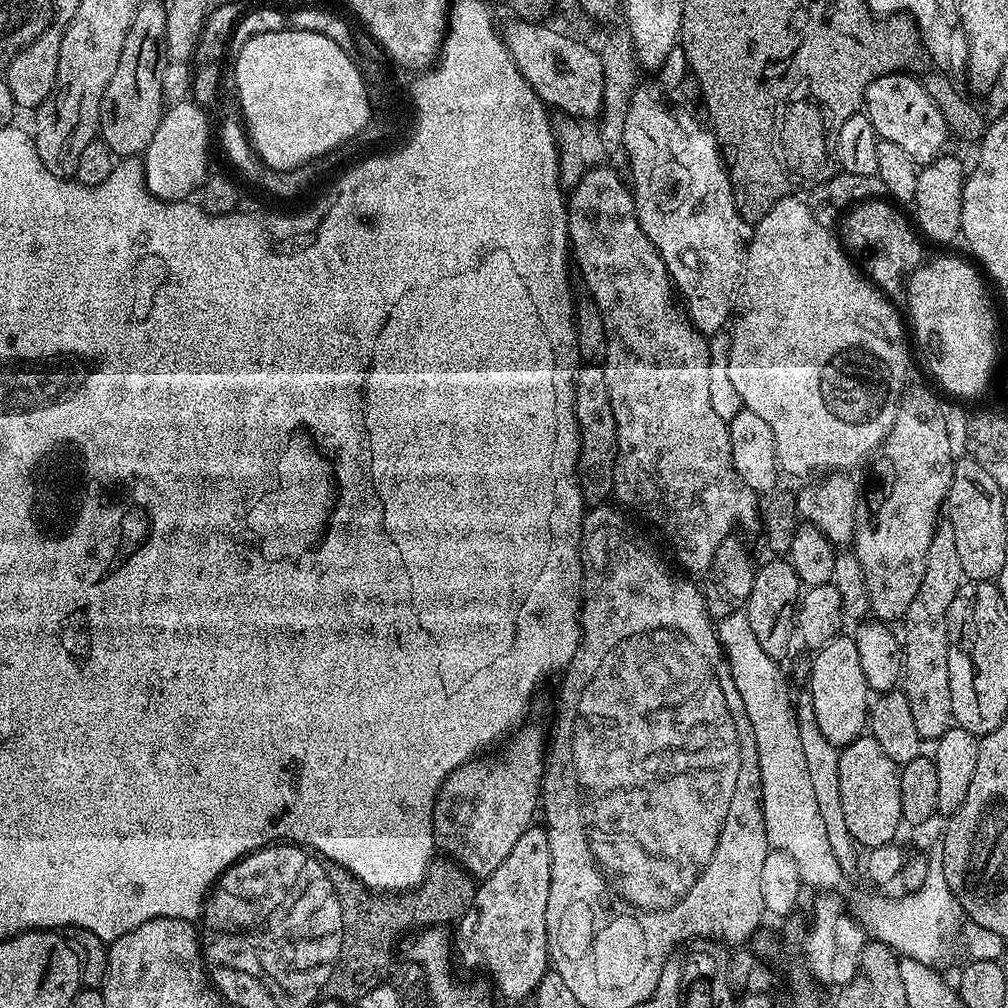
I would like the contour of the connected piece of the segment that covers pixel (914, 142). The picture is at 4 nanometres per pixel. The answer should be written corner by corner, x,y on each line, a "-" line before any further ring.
891,72
889,76
879,76
879,78
877,78
876,81
873,82
873,84
871,84
871,86
867,88
866,91
864,91
863,107
866,109
866,115
868,117
868,121
871,122
872,125
874,126
876,135
877,137
879,137
881,141
889,140
889,142
892,143
894,147
901,148
901,150
904,151
905,154
908,155
909,158
912,160
924,160
920,162
928,162
931,161
928,160
931,158
931,156
936,156
939,154
940,147
942,147
944,144
944,139
946,138
949,139
950,133
948,130
948,124
942,118
942,114
938,110
938,106
934,103
934,101
932,101
932,96
928,91
926,91
923,83
921,83
921,81
917,79
917,77
915,80
915,78
912,76
904,76
904,75
908,74
901,74
900,72

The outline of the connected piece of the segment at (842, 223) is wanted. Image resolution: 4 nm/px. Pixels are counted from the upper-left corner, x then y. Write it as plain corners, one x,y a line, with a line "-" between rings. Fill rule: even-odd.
873,198
856,203
843,213
838,224
839,239
860,255
865,268
863,271
872,272
871,283
884,290
894,287
899,280
901,283
925,259
917,229
910,223
909,217
907,220
898,209
891,208
887,202
884,198

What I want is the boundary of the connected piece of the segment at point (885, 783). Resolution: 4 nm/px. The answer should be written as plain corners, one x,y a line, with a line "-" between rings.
862,734
853,744
847,744
839,753
838,778
840,779
840,792
842,811
845,815
846,830
861,849
871,850
893,843
897,838
896,831
902,828
902,802
900,801
900,777
898,766
878,746
871,735

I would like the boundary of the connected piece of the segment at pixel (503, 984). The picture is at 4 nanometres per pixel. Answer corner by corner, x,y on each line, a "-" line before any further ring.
529,826
514,842
514,850
489,876
483,877
480,889
474,892
476,921
472,928
477,940
468,940
464,944
464,964
468,968
485,968
496,979
496,988
508,1000
524,1000
535,993
538,982
549,971
548,927
544,921
546,898
548,897
548,878
550,876
550,842
543,827

